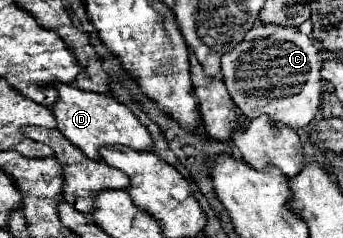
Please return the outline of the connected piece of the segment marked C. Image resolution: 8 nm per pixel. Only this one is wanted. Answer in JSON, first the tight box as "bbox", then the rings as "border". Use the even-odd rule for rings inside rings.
{"bbox":[222,22,324,130],"border":[[[256,22],[244,42],[222,56],[222,80],[234,100],[248,120],[262,114],[270,120],[290,126],[292,130],[306,128],[318,108],[322,94],[320,68],[324,62],[322,46],[304,36],[298,28],[272,26]]]}

